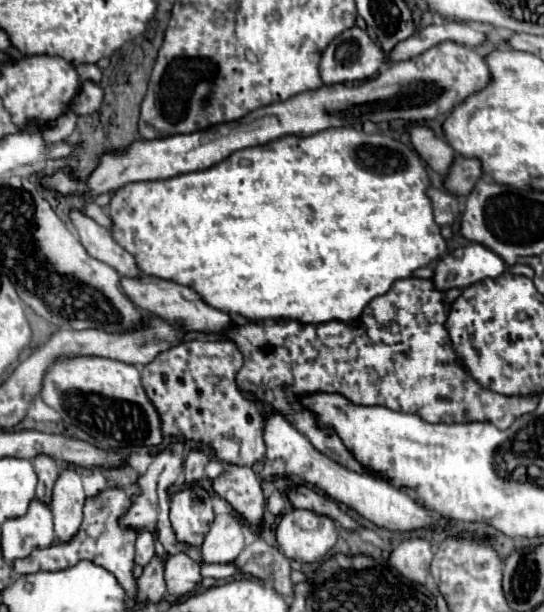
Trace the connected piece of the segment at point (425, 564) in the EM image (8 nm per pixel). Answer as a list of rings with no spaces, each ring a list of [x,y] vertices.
[[[404,539],[390,555],[390,563],[410,581],[424,583],[430,571],[432,545],[426,539]]]

